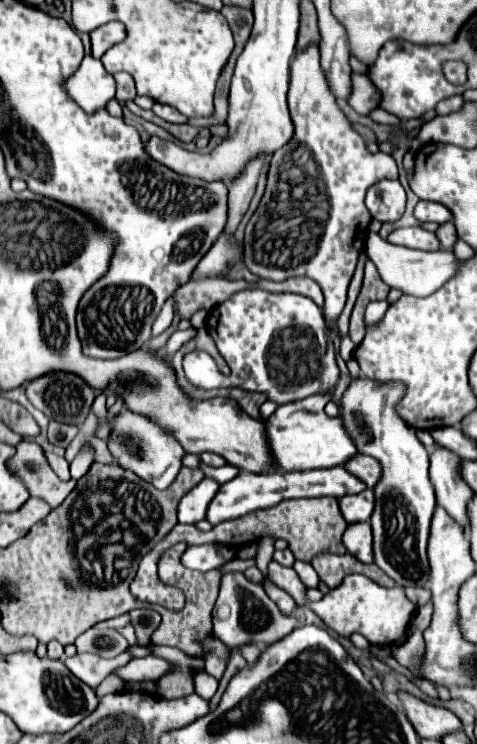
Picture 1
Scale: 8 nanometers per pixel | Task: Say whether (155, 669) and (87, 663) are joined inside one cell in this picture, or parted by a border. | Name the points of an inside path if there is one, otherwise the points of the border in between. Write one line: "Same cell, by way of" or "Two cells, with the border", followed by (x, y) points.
Two cells, with the border (112, 673), (112, 669), (115, 669), (116, 667), (120, 668), (122, 665), (128, 664), (132, 660), (132, 658)

